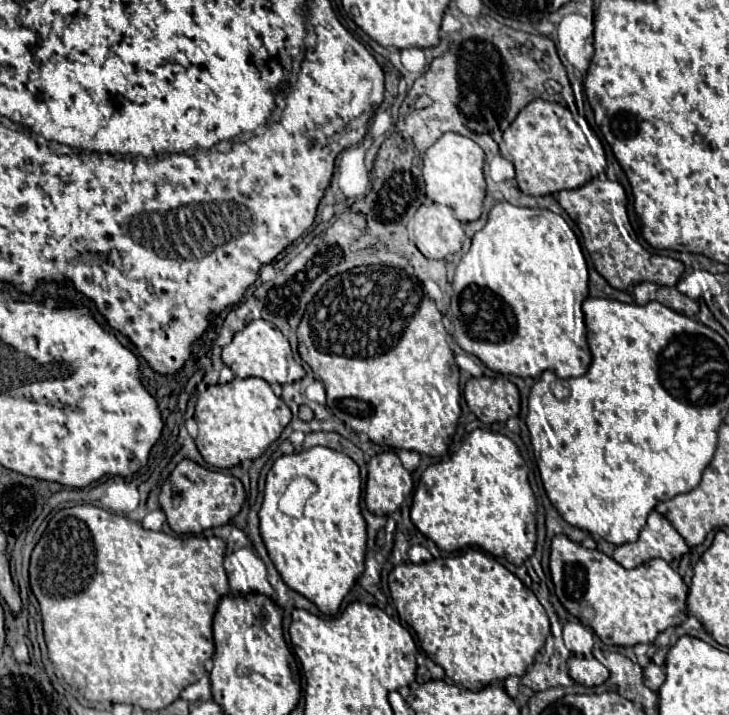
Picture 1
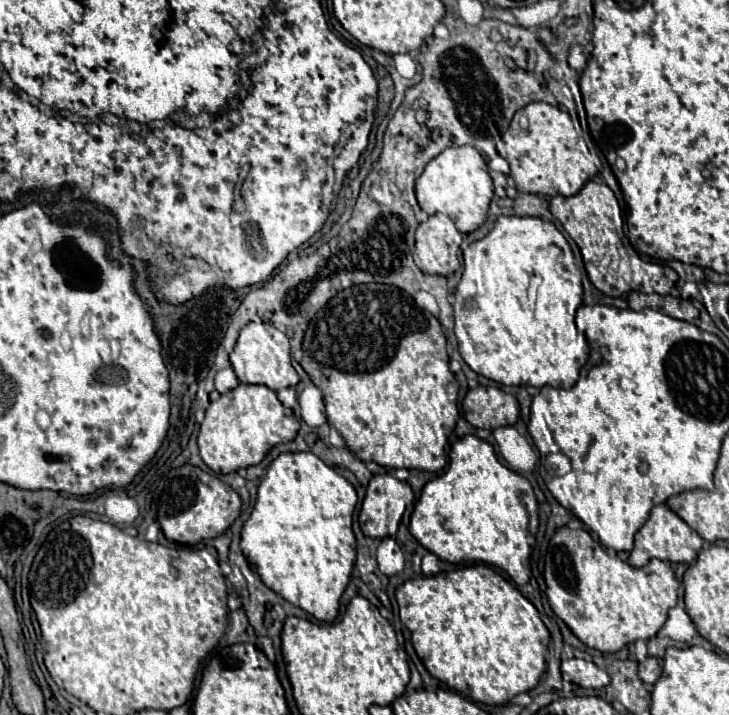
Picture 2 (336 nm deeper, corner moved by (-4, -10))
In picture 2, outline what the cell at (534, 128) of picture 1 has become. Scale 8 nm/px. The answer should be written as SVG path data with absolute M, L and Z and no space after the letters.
M529 103L527 107L523 107L521 111L517 111L515 113L515 117L513 117L513 121L511 121L511 127L507 129L507 131L501 135L501 141L497 141L497 145L495 145L497 152L504 159L507 156L507 161L509 161L509 165L511 165L511 177L515 179L515 185L517 185L517 189L519 191L523 191L523 193L535 193L535 195L545 195L545 197L553 197L553 195L565 195L565 197L569 197L569 195L575 195L591 177L595 177L597 173L599 173L603 169L602 161L599 157L598 149L592 150L588 148L585 140L583 139L583 133L580 126L580 129L576 128L569 117L569 113L565 113L565 111L561 111L561 109L557 109L557 107L553 107L553 105L549 105L549 103Z

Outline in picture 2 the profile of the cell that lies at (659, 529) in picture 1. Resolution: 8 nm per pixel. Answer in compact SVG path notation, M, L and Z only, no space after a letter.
M657 505L653 507L647 523L635 535L635 547L629 553L629 565L643 567L653 557L669 563L691 563L701 549L703 549L703 539L697 535L697 531L693 531L683 519L679 519L667 505Z

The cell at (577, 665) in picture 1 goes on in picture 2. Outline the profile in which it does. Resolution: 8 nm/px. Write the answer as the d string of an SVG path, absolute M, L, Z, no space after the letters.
M569 659L563 663L563 673L569 675L571 683L585 687L585 689L601 689L605 685L609 685L609 675L599 669L595 663L591 661L583 661L583 659Z

